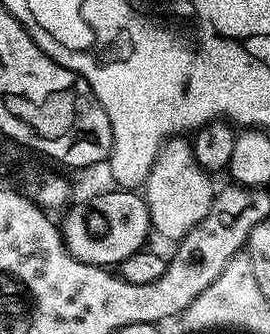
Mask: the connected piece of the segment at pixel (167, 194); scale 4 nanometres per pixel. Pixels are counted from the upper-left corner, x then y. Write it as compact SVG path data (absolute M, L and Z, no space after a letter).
M173 136L162 145L149 169L149 179L143 187L143 197L149 206L152 229L165 238L180 240L207 217L215 197L214 179L197 162L192 145L181 136Z

